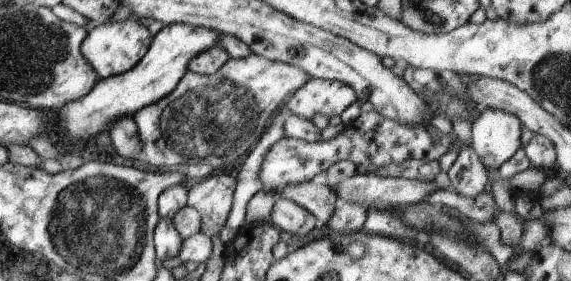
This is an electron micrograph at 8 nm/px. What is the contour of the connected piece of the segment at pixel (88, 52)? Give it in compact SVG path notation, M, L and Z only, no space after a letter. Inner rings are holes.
M131 17L125 21L94 25L86 32L79 51L83 59L89 63L89 67L95 71L95 75L103 79L129 71L145 55L151 40L147 28Z

